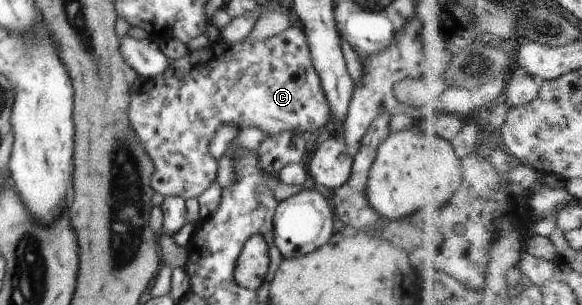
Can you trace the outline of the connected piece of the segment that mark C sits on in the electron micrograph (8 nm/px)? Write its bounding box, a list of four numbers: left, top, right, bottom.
[128,26,332,199]

